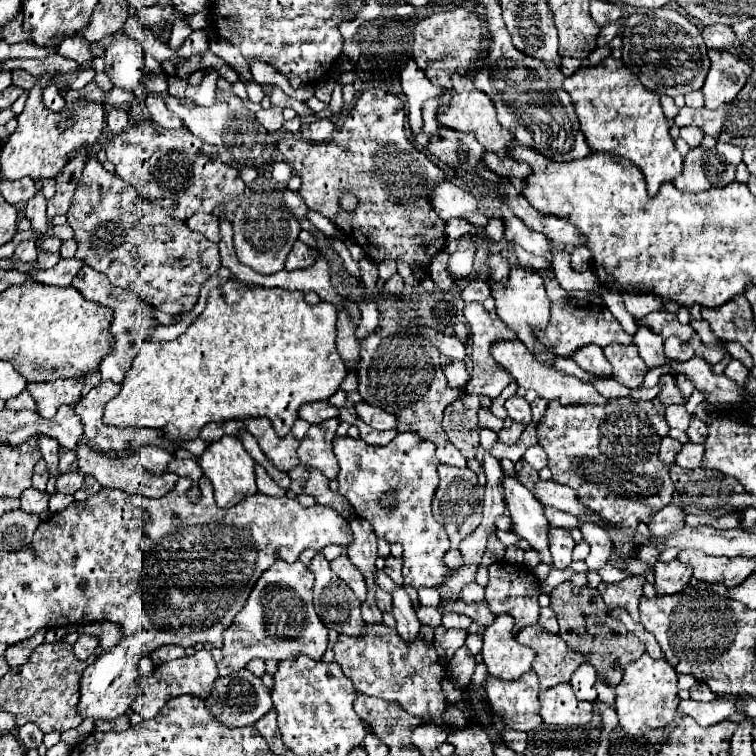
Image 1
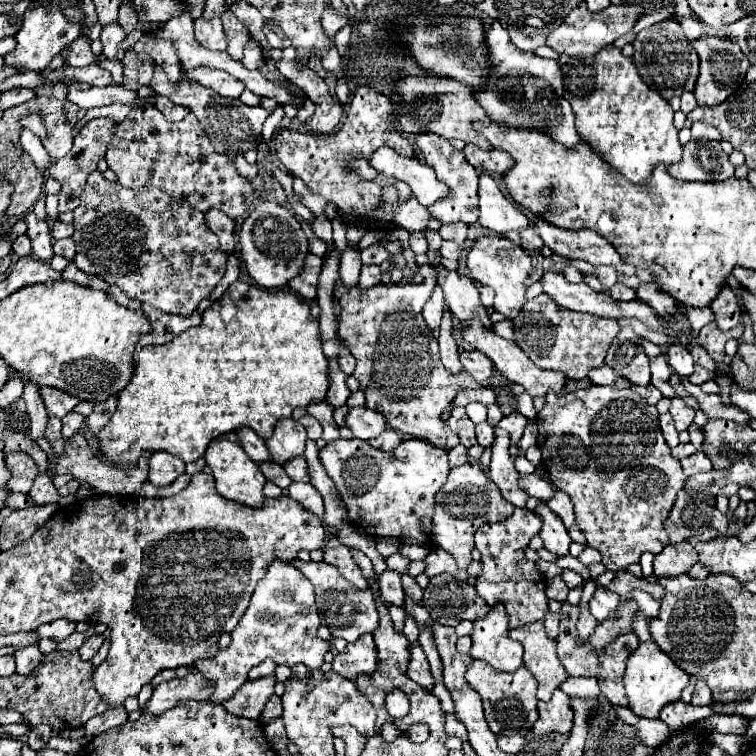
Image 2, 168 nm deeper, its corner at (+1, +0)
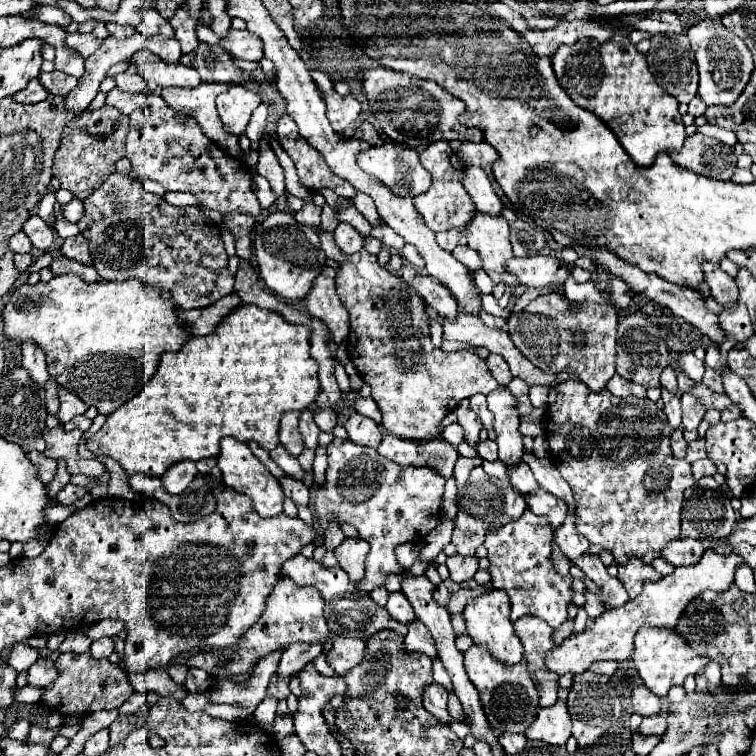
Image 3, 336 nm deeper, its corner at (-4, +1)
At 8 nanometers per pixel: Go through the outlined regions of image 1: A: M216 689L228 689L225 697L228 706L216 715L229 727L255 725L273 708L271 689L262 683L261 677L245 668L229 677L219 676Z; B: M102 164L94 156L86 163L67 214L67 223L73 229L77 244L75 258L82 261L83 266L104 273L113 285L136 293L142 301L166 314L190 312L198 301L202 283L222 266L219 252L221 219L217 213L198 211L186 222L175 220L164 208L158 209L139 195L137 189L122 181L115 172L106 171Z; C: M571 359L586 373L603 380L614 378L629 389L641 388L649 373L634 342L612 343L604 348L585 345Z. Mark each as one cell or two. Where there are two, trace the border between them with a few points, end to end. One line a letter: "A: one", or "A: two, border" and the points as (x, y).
A: one
B: two, border (185, 222), (192, 230), (201, 232), (209, 240), (218, 244)
C: two, border (603, 348), (603, 355), (611, 364), (613, 377)

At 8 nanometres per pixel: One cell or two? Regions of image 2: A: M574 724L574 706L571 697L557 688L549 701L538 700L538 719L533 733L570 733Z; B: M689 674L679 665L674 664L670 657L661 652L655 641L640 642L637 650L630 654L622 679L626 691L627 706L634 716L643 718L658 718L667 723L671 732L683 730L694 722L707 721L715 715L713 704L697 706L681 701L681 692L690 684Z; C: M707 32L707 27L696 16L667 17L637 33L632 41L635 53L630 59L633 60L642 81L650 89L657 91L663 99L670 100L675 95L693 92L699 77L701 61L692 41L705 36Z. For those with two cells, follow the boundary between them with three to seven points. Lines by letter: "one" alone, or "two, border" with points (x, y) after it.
A: one
B: two, border (679, 700), (668, 702), (659, 711), (658, 717)
C: two, border (678, 18), (677, 20), (683, 29), (683, 35), (691, 42)

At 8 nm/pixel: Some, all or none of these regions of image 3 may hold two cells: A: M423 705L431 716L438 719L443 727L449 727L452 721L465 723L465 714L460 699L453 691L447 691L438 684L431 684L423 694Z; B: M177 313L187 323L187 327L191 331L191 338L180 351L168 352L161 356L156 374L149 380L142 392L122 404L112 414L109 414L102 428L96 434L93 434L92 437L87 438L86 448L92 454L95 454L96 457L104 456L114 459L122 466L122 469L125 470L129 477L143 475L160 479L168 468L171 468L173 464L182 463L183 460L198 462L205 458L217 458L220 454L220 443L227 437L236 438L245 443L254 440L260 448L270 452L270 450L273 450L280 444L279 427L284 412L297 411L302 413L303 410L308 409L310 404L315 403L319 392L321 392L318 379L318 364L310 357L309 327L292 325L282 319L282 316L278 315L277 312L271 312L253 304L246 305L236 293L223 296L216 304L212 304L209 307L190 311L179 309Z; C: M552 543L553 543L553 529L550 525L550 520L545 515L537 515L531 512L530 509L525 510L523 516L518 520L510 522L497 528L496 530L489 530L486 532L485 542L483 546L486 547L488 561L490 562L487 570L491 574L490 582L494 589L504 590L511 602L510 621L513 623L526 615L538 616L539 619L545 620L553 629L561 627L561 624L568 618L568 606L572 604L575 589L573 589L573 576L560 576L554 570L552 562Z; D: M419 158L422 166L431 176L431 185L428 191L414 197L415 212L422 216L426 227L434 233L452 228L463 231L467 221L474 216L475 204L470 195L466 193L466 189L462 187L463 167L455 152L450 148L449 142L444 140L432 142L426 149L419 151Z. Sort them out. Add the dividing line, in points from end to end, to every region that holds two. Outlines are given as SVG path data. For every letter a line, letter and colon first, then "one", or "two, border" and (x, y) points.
A: two, border (449, 691), (447, 707), (449, 715), (453, 720)
B: two, border (243, 303), (236, 307), (211, 333), (191, 335)
C: one
D: one

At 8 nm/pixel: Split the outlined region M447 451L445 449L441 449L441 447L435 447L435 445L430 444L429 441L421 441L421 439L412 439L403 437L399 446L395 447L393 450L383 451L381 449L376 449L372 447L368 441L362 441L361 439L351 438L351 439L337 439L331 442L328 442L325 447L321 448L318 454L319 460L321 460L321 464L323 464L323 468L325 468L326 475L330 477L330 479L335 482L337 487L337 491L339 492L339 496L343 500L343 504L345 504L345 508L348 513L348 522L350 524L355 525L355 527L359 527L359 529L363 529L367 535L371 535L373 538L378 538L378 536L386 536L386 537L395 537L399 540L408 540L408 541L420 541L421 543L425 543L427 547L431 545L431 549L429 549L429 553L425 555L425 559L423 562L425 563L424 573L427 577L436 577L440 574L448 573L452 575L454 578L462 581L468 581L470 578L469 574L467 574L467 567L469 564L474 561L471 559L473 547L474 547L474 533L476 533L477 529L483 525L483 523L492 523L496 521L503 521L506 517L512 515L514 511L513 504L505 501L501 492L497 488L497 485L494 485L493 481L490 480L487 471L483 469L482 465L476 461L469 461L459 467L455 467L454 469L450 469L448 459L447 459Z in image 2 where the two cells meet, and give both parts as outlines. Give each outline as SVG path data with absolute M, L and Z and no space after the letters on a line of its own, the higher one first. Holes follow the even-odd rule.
M403 437L399 446L393 450L383 451L372 447L368 441L361 439L337 439L328 442L321 448L318 454L326 475L335 482L339 496L345 504L348 513L348 522L363 529L367 535L373 538L378 536L395 537L399 540L420 541L427 547L431 545L429 553L425 555L424 573L427 577L436 577L440 574L448 573L454 578L462 581L468 581L470 578L466 570L457 568L455 559L449 552L438 547L432 541L433 512L435 506L435 497L439 489L444 485L450 470L447 451L441 447L435 447L429 441L421 439L412 439Z
M469 461L450 469L444 485L436 493L433 512L432 541L453 556L457 568L466 570L474 547L474 533L483 523L503 521L512 515L513 504L505 501L501 492L490 480L487 471L476 461Z

